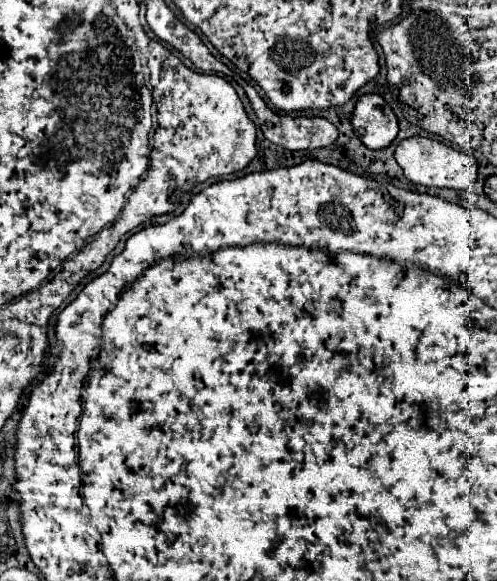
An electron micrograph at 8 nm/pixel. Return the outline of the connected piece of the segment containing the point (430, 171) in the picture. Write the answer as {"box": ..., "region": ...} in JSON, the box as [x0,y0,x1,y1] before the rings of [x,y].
{"box":[394,136,478,190],"region":[[[422,136],[406,138],[398,144],[394,156],[404,170],[404,176],[408,180],[412,180],[414,184],[422,184],[422,186],[464,190],[464,188],[470,188],[478,176],[478,162],[472,156],[468,156],[460,150],[454,150],[432,138],[422,138]]]}

